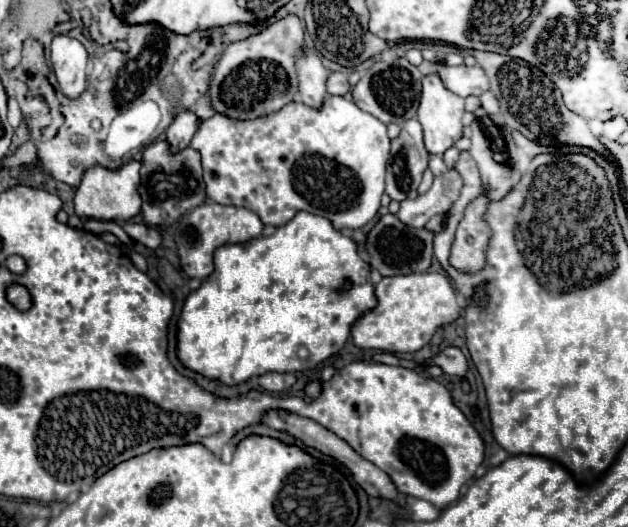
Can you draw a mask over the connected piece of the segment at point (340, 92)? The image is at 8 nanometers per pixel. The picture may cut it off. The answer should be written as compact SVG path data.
M331 73L329 81L327 81L327 91L331 95L337 95L337 97L345 97L351 93L351 85L347 81L347 75L345 73Z

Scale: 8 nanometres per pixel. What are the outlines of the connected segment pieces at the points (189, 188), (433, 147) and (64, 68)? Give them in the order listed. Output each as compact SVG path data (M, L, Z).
M157 141L143 151L141 163L143 163L143 167L141 167L139 193L143 199L141 213L143 213L147 225L165 229L175 219L179 219L183 213L201 205L207 199L203 173L201 173L201 161L199 161L199 153L195 149L187 147L181 153L171 153L167 141Z
M437 75L423 77L423 97L421 97L421 107L419 107L417 119L423 125L425 149L429 153L443 155L449 147L455 145L455 141L459 141L463 137L463 123L461 123L463 113L465 113L463 99L459 95L447 91Z
M67 35L53 39L51 63L55 67L57 81L69 99L77 99L87 87L87 51L85 47Z

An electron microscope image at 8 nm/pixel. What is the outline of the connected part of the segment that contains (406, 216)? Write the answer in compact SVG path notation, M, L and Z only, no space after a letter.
M449 169L447 173L435 177L433 187L425 195L401 201L397 217L409 227L423 227L433 215L445 215L453 207L461 187L461 175L455 169Z

